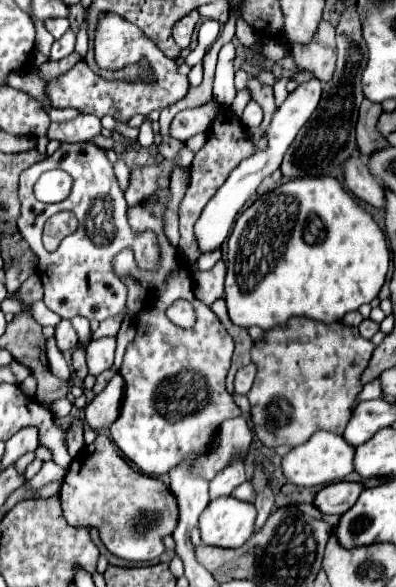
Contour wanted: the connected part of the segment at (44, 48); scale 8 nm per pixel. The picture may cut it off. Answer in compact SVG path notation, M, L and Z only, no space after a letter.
M33 21L35 23L35 31L37 31L37 37L35 37L35 49L41 51L45 57L49 57L49 49L53 45L53 37L45 31L45 25L41 21Z

